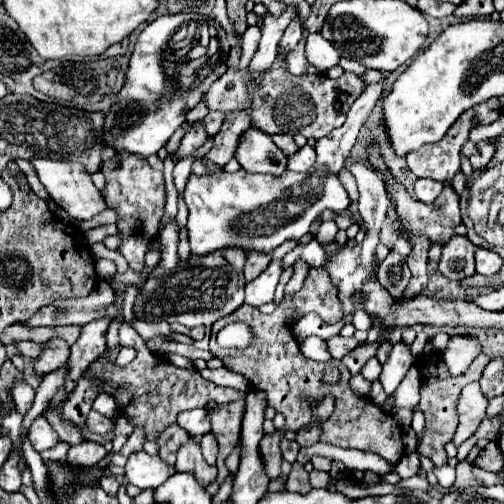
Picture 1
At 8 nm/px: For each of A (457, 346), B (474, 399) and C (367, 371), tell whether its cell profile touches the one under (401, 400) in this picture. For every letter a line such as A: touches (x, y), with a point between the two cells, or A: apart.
A: apart
B: apart
C: apart

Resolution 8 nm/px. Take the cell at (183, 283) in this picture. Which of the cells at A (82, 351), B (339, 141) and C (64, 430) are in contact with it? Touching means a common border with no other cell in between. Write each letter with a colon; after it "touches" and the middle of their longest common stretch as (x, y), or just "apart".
A: apart
B: touches (220, 250)
C: apart

